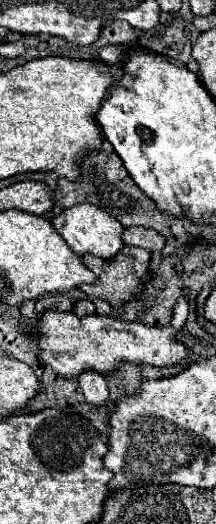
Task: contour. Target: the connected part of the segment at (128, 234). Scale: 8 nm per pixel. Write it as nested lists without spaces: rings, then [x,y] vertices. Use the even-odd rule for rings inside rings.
[[[144,226],[124,228],[122,240],[124,240],[124,244],[140,246],[140,248],[146,248],[146,250],[150,250],[150,252],[160,252],[160,250],[164,248],[164,236],[158,234],[156,230],[144,228]]]

